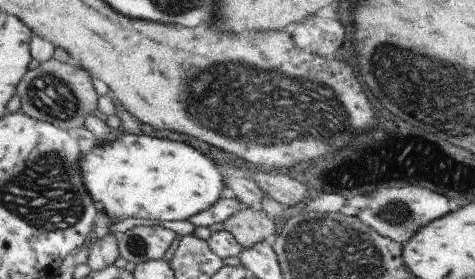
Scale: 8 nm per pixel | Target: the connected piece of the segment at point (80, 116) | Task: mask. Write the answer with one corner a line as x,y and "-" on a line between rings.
58,60
42,62
35,69
29,70
16,94
21,100
20,110
27,116
47,121
68,132
84,128
88,114
97,114
96,106
100,100
86,70

